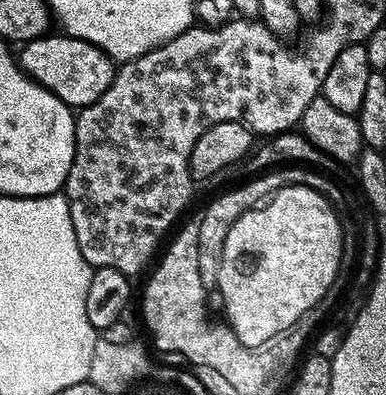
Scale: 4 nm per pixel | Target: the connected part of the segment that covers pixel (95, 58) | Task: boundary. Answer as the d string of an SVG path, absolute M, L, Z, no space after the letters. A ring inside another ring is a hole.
M60 35L36 37L34 41L24 42L19 49L19 64L28 77L38 81L47 91L51 91L70 107L84 107L95 103L111 87L115 62L108 57L92 40L84 36L70 37Z

